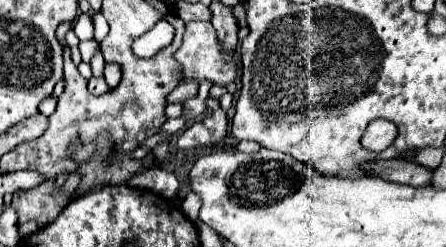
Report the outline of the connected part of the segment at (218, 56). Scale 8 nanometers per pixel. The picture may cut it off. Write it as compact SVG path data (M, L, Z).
M188 22L186 32L184 32L184 42L176 50L174 60L178 62L178 68L180 68L180 82L194 80L200 84L206 80L216 86L228 86L238 76L234 54L224 50L224 46L220 44L220 40L216 36L212 22Z

